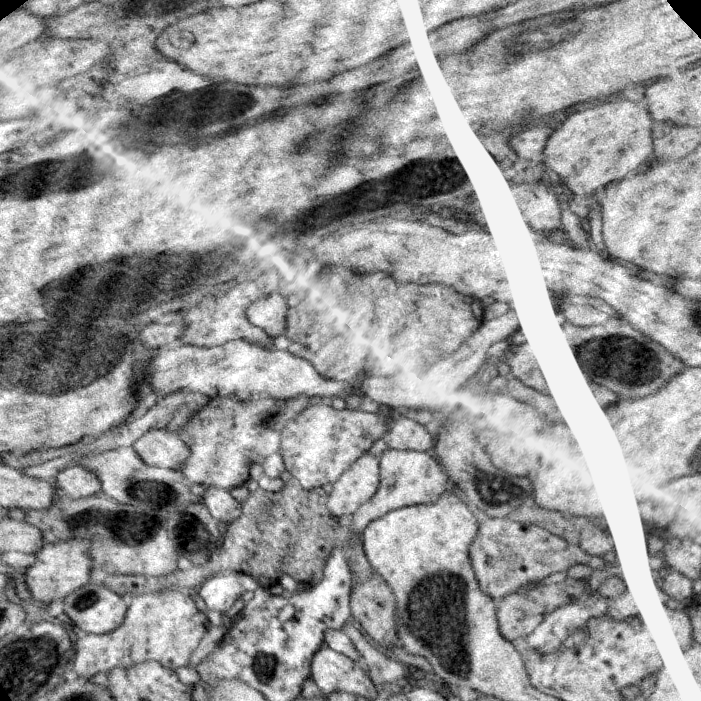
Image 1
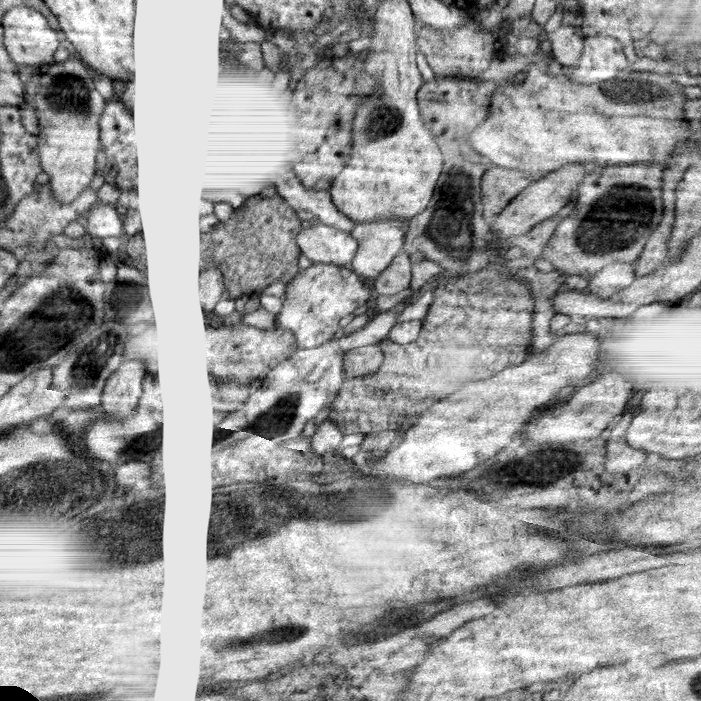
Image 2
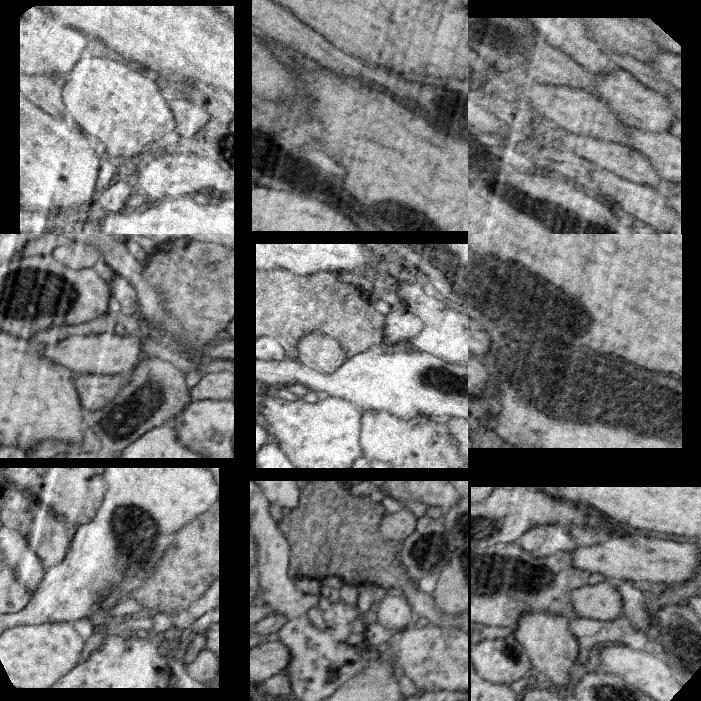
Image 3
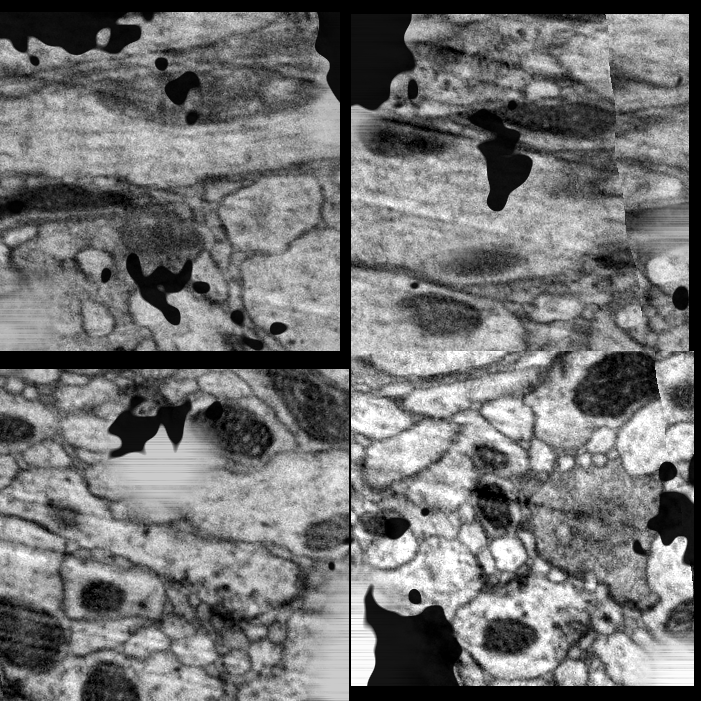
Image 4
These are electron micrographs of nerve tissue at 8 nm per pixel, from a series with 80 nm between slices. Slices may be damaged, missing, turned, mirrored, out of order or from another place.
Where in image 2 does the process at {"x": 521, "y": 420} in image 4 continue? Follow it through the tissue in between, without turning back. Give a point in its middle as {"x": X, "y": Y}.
{"x": 121, "y": 388}

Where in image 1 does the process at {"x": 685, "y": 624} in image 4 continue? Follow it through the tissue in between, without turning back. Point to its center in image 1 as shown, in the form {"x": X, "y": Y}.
{"x": 419, "y": 553}

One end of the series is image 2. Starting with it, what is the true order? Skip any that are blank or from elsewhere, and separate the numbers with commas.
2, 3, 1, 4

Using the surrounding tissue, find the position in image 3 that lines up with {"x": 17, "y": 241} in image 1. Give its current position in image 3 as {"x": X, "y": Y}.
{"x": 621, "y": 272}

